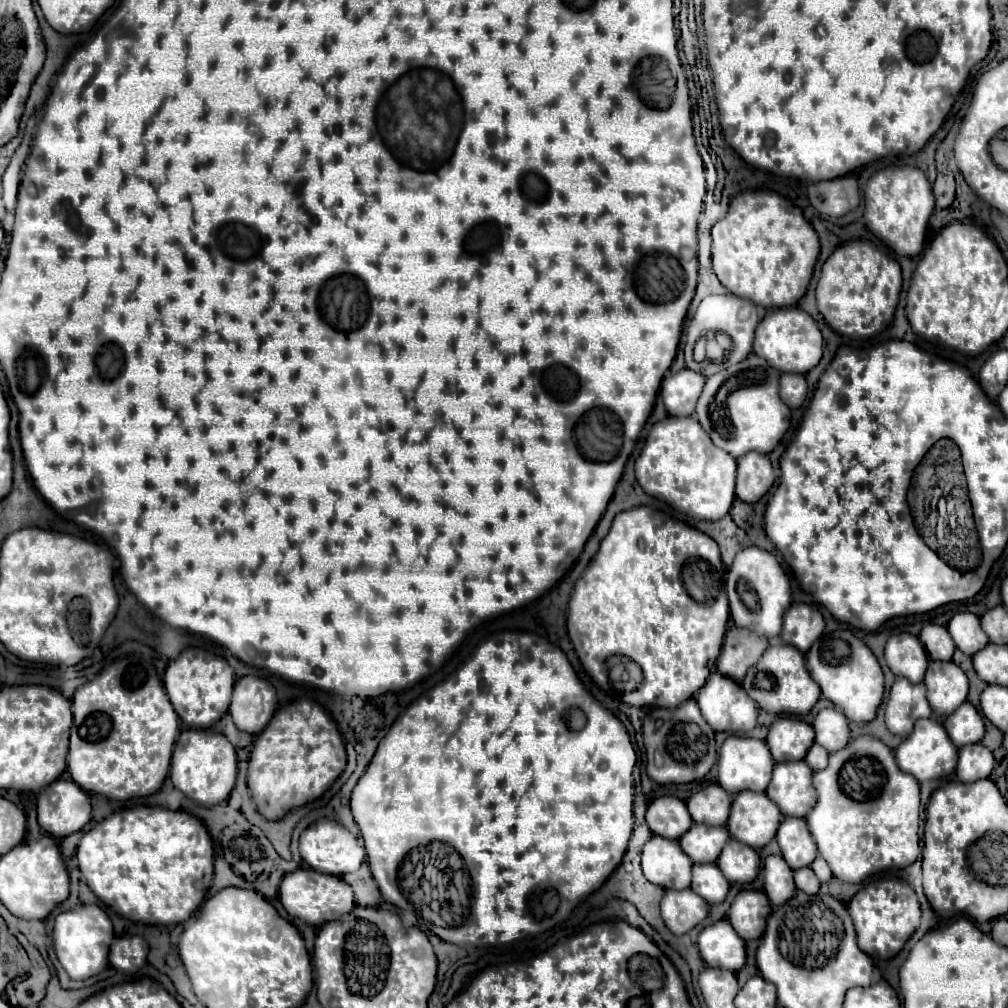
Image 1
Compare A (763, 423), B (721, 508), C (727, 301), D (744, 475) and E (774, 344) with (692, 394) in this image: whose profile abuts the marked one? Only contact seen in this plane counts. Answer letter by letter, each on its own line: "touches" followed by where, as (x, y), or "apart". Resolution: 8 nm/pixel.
A: touches (697, 400)
B: touches (681, 416)
C: touches (695, 371)
D: apart
E: apart

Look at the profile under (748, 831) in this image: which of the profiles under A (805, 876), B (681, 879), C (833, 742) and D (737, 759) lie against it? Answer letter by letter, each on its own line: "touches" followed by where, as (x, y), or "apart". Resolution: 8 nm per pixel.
A: apart
B: apart
C: apart
D: touches (748, 789)

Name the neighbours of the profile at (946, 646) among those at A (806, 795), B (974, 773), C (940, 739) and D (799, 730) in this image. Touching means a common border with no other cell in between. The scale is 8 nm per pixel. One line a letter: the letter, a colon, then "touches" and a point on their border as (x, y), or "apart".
A: apart
B: apart
C: apart
D: apart

